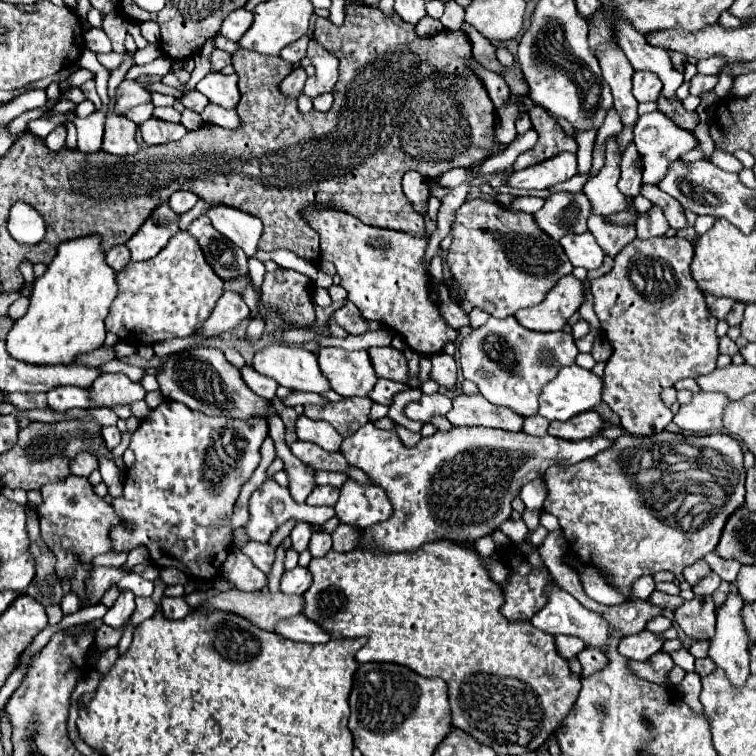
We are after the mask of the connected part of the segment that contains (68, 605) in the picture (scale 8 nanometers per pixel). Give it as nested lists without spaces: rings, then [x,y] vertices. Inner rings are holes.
[[[67,594],[67,596],[61,600],[61,610],[63,610],[65,616],[77,612],[79,608],[81,608],[81,602],[79,602],[79,598],[77,598],[75,594]]]

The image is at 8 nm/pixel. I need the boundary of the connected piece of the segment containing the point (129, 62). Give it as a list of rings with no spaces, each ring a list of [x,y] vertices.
[[[127,58],[127,60],[125,60],[125,62],[123,62],[123,64],[121,64],[117,69],[111,71],[108,81],[109,97],[114,97],[114,95],[116,95],[116,90],[119,84],[125,79],[125,75],[131,66],[133,66],[133,58]]]

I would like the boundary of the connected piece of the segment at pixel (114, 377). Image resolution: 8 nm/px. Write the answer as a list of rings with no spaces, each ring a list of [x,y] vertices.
[[[101,374],[93,386],[93,408],[95,406],[129,405],[143,400],[147,392],[141,384],[131,382],[125,374]]]

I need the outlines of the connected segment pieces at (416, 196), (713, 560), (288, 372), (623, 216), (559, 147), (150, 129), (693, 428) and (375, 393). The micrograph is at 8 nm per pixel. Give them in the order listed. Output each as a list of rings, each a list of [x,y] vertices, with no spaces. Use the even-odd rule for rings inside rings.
[[[407,172],[403,176],[403,192],[409,196],[409,202],[419,204],[429,200],[429,180],[421,178],[417,172]]]
[[[709,552],[703,560],[711,566],[711,570],[717,570],[717,574],[719,574],[723,580],[727,580],[727,582],[731,582],[731,584],[735,582],[735,578],[737,578],[737,574],[739,574],[739,568],[741,568],[741,564],[739,564],[737,560],[725,560],[725,558],[717,556],[715,552]]]
[[[281,344],[267,346],[265,350],[255,354],[253,368],[259,374],[269,376],[291,390],[305,390],[317,394],[331,390],[329,380],[325,378],[325,374],[321,374],[317,354],[303,348]]]
[[[627,198],[627,202],[629,202],[629,212],[621,212],[621,214],[613,214],[613,216],[609,216],[615,224],[633,224],[633,222],[635,222],[637,212],[635,212],[635,208],[631,206],[631,198]]]
[[[533,106],[529,110],[529,116],[531,116],[531,122],[533,122],[533,128],[539,132],[539,140],[531,150],[519,154],[519,158],[513,164],[513,170],[529,168],[533,164],[539,164],[547,158],[553,158],[553,156],[557,156],[559,152],[565,152],[565,150],[577,152],[575,138],[567,136],[563,132],[563,128],[559,126],[559,122],[543,106]]]
[[[149,118],[141,124],[137,124],[141,130],[141,136],[145,144],[165,144],[173,140],[181,140],[187,134],[187,128],[183,124],[173,124],[173,122],[161,122],[159,118]]]
[[[717,392],[693,394],[691,402],[679,408],[673,422],[681,430],[699,436],[711,432],[723,432],[723,414],[729,402],[731,400],[725,398],[725,394],[717,394]]]
[[[379,378],[377,384],[373,386],[373,390],[369,392],[369,398],[371,398],[373,402],[377,402],[377,404],[389,406],[389,404],[393,402],[393,396],[395,396],[397,392],[407,390],[407,388],[409,388],[407,384],[401,384],[401,382],[389,382],[389,380],[385,380],[385,378]]]

